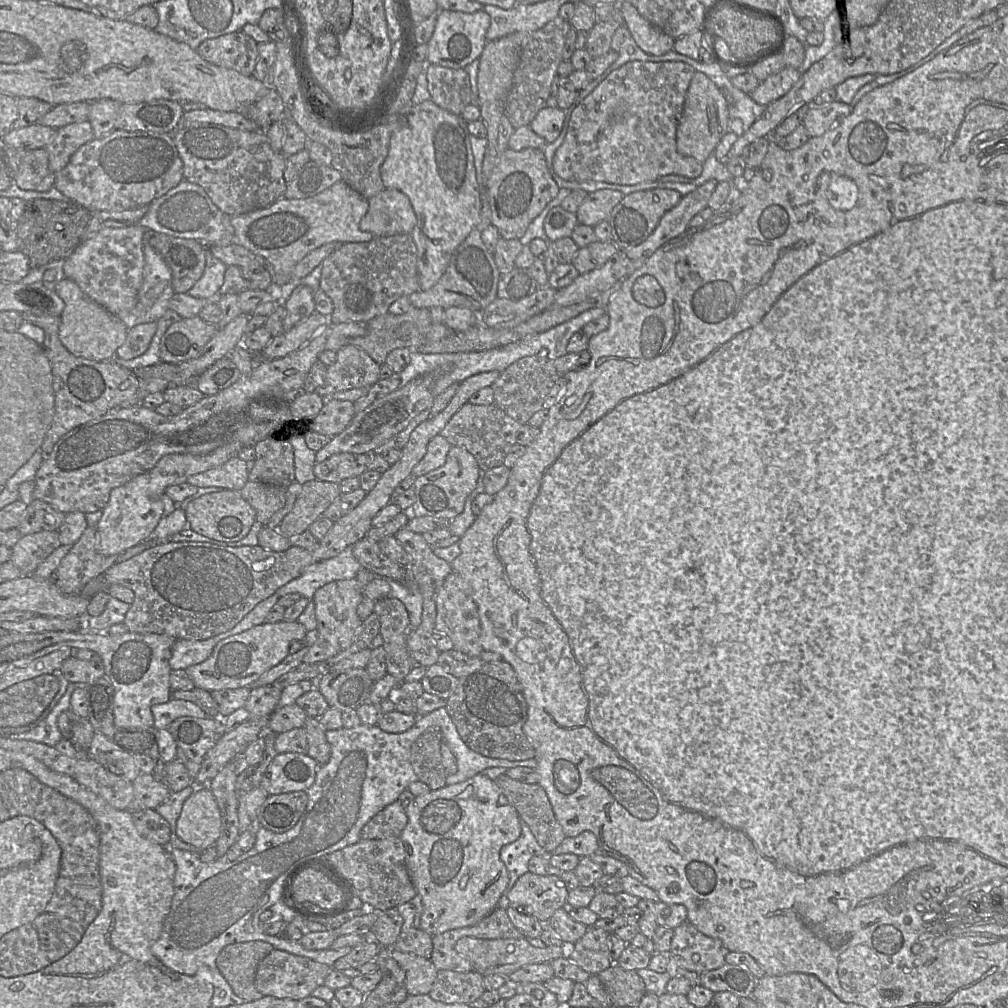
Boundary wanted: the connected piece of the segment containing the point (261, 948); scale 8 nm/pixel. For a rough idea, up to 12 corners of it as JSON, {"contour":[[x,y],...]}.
{"contour":[[260,940],[228,943],[216,963],[245,1002],[263,997],[259,963],[275,949]]}

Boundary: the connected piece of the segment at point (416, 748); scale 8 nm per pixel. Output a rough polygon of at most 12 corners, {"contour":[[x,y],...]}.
{"contour":[[440,729],[411,748],[411,766],[431,791],[447,785]]}

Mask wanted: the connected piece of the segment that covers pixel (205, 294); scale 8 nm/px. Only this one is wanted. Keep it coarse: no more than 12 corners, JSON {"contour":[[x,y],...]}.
{"contour":[[208,251],[203,275],[188,291],[216,301],[227,265]]}

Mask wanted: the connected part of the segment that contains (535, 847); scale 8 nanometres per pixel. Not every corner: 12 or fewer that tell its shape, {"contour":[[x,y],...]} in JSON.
{"contour":[[521,821],[520,837],[501,848],[507,891],[529,871],[529,860],[550,855]]}

